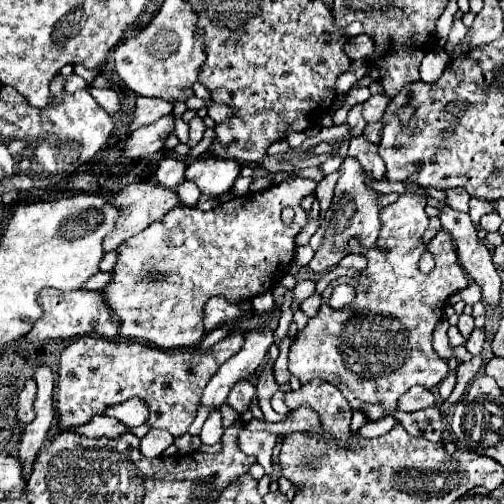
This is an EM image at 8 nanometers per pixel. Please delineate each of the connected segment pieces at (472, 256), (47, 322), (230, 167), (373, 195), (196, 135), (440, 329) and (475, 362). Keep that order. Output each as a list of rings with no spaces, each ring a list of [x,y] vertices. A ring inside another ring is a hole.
[[[447,204],[439,208],[439,220],[445,232],[453,238],[461,266],[481,286],[483,300],[497,306],[501,294],[501,278],[491,262],[491,254],[483,240],[479,240],[475,226],[467,212],[457,212]]]
[[[47,288],[39,292],[39,306],[43,308],[43,316],[31,326],[25,334],[29,342],[47,342],[57,338],[77,338],[85,334],[97,334],[103,338],[119,336],[115,322],[111,322],[111,312],[103,304],[103,294],[99,290],[75,290],[75,292],[61,292],[55,288]]]
[[[201,158],[201,160],[195,160],[187,166],[185,178],[195,182],[199,186],[199,190],[207,196],[221,196],[233,188],[239,174],[241,174],[241,164],[231,158]]]
[[[345,158],[345,162],[341,164],[341,178],[335,186],[335,196],[333,196],[333,202],[329,206],[329,210],[325,212],[325,236],[323,236],[323,242],[319,246],[319,250],[315,250],[315,256],[313,260],[309,262],[309,268],[313,272],[327,272],[329,268],[337,266],[341,258],[347,256],[347,250],[345,246],[349,246],[349,240],[351,238],[357,238],[359,244],[363,248],[371,248],[375,246],[377,242],[377,236],[379,236],[379,228],[381,228],[381,222],[379,222],[379,208],[377,208],[377,192],[369,190],[367,182],[371,180],[371,174],[367,174],[359,162],[355,158]]]
[[[195,116],[191,122],[189,122],[189,146],[193,148],[193,146],[197,146],[199,142],[201,142],[201,138],[203,138],[203,132],[205,132],[205,124],[203,124],[203,118],[199,118],[199,116]]]
[[[441,319],[436,325],[433,332],[433,348],[441,356],[441,358],[454,357],[453,347],[445,347],[449,345],[447,331],[450,324],[447,319]]]
[[[473,356],[469,362],[457,366],[457,386],[455,386],[453,394],[449,396],[449,400],[445,400],[445,402],[441,404],[441,412],[449,410],[451,406],[455,406],[455,404],[461,400],[461,396],[463,396],[465,388],[469,386],[469,382],[473,382],[475,376],[479,374],[481,364],[483,364],[483,358],[481,358],[481,356]]]

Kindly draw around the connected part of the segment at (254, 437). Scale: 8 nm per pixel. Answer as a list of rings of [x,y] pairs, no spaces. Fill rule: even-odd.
[[[247,428],[239,430],[237,434],[237,446],[245,454],[257,456],[257,462],[265,468],[265,474],[273,474],[273,462],[271,462],[271,450],[277,442],[277,436],[269,432],[251,432]]]

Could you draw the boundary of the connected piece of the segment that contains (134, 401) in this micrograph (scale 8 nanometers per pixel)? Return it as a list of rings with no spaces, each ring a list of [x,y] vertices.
[[[131,398],[123,404],[107,408],[107,416],[117,418],[119,422],[123,422],[129,428],[135,428],[135,426],[141,426],[147,422],[147,404],[141,398]]]

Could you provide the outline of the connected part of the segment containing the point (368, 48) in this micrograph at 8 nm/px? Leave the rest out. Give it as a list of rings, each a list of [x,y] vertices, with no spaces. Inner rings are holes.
[[[359,34],[359,36],[353,36],[349,38],[347,42],[347,56],[351,60],[365,60],[365,58],[371,58],[371,54],[375,52],[373,48],[373,40],[365,34]]]

